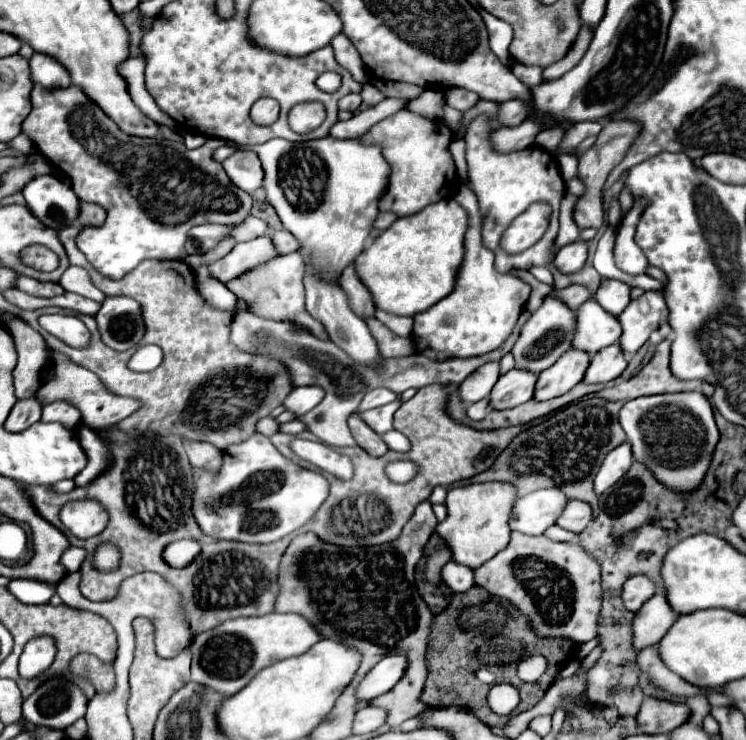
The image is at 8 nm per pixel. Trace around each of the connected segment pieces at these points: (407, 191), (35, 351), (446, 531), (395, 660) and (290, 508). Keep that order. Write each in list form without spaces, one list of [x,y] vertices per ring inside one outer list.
[[[408,109],[382,119],[364,135],[366,141],[382,141],[382,153],[392,167],[388,193],[380,201],[380,211],[394,211],[398,217],[414,215],[426,205],[450,197],[450,189],[456,189],[456,167],[448,153],[452,135],[444,121],[432,121]]]
[[[10,321],[10,333],[16,343],[18,365],[14,369],[16,397],[34,397],[40,387],[40,371],[50,365],[50,355],[44,349],[44,339],[26,321]]]
[[[494,481],[494,483],[474,483],[466,487],[456,487],[448,491],[446,507],[448,517],[446,521],[438,523],[436,533],[448,541],[452,559],[470,565],[470,569],[480,567],[482,563],[490,561],[496,553],[500,553],[510,541],[510,515],[516,501],[516,485]]]
[[[386,655],[374,669],[368,671],[364,681],[358,687],[360,699],[376,699],[378,695],[390,691],[406,673],[408,657],[406,655]]]
[[[254,433],[244,443],[230,445],[230,449],[226,449],[224,453],[224,465],[220,473],[206,473],[204,469],[194,469],[194,485],[196,493],[192,511],[200,529],[210,537],[244,541],[244,543],[272,543],[300,529],[308,519],[314,517],[318,507],[326,501],[330,487],[330,483],[322,473],[304,469],[294,461],[286,459],[272,445],[272,441],[260,433]]]

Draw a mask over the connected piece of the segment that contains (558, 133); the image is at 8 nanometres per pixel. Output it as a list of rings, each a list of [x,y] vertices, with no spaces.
[[[552,127],[552,129],[544,129],[542,133],[538,133],[536,143],[542,145],[542,149],[546,149],[550,153],[558,153],[558,145],[560,145],[562,137],[564,137],[564,131],[560,127],[558,129]]]

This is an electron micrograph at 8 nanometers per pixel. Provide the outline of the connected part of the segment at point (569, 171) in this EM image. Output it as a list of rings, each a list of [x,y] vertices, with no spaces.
[[[560,159],[560,171],[562,171],[562,177],[564,181],[570,181],[572,177],[578,175],[578,167],[576,167],[576,159]]]

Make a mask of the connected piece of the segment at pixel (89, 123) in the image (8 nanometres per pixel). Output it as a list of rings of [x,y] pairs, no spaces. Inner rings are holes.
[[[34,85],[32,89],[32,113],[22,123],[22,131],[32,139],[38,151],[54,161],[60,171],[72,179],[72,189],[82,201],[94,201],[102,205],[108,213],[104,225],[84,227],[76,245],[84,253],[88,262],[106,277],[120,279],[130,273],[138,263],[146,259],[186,259],[186,239],[194,225],[202,223],[240,223],[250,215],[252,197],[250,193],[238,189],[226,175],[222,163],[212,159],[212,151],[224,145],[222,139],[210,137],[202,147],[190,151],[184,143],[170,141],[164,137],[134,137],[124,133],[110,117],[82,91],[78,85],[66,89],[46,89]],[[182,193],[194,193],[196,213],[182,223]]]

